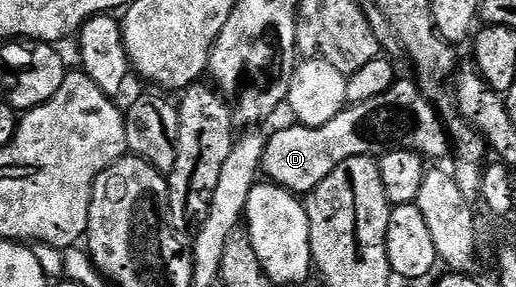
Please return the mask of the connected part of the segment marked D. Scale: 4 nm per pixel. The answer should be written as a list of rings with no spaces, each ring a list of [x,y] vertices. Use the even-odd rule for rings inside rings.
[[[396,79],[395,84],[385,94],[378,98],[369,98],[369,102],[352,104],[343,109],[333,122],[325,122],[320,128],[310,128],[304,124],[296,123],[295,128],[283,128],[280,132],[270,133],[267,136],[267,145],[263,155],[262,175],[272,184],[280,184],[282,188],[296,194],[310,194],[341,162],[358,156],[375,156],[388,149],[404,148],[410,152],[416,152],[418,156],[431,162],[439,162],[443,155],[451,152],[451,138],[448,125],[438,108],[424,96],[414,79]]]

